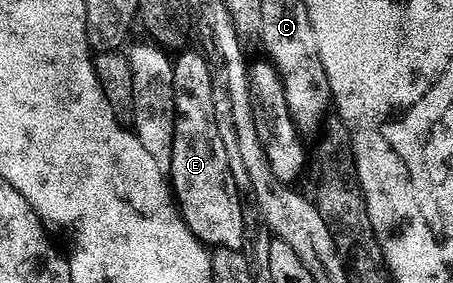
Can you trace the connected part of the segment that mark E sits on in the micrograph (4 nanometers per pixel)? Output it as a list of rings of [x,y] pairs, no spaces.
[[[180,49],[171,63],[175,93],[175,127],[169,171],[171,193],[179,208],[179,217],[204,246],[243,250],[245,220],[241,216],[237,184],[233,184],[233,172],[229,172],[233,158],[228,143],[227,146],[223,143],[223,134],[215,119],[215,86],[211,83],[211,66],[191,49]]]

